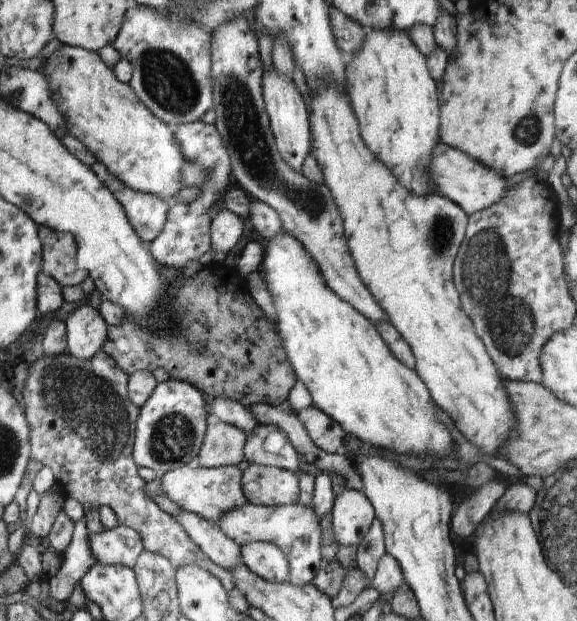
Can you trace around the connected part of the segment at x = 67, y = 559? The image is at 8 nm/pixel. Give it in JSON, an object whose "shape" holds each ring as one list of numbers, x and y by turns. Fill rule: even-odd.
{"shape":[[85,519,74,523,73,540,64,552,63,565,57,575,46,580,46,597,56,602,66,602,71,597,74,587,85,573,98,563,89,549,89,536]]}

